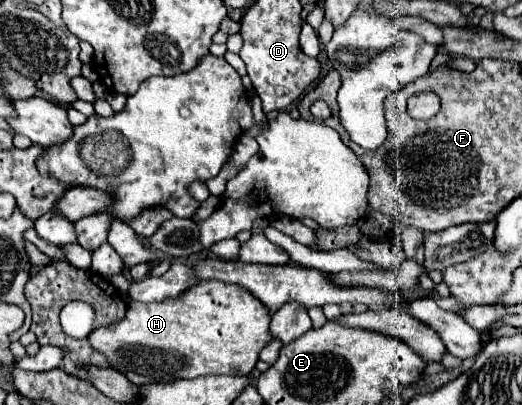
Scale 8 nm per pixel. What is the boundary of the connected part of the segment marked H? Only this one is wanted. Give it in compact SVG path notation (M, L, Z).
M199 281L171 301L129 301L127 313L115 325L89 333L91 347L103 353L117 371L133 371L151 379L195 379L201 375L247 375L259 351L271 341L271 315L247 289L223 281Z

